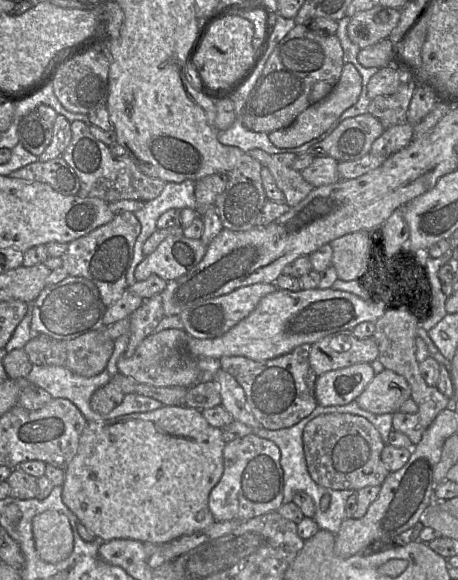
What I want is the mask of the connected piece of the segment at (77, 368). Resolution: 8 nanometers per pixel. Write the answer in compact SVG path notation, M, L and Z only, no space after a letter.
M95 330L72 340L57 340L46 335L36 335L25 344L24 350L33 365L62 366L75 374L93 377L106 369L114 347L115 341L103 330Z

